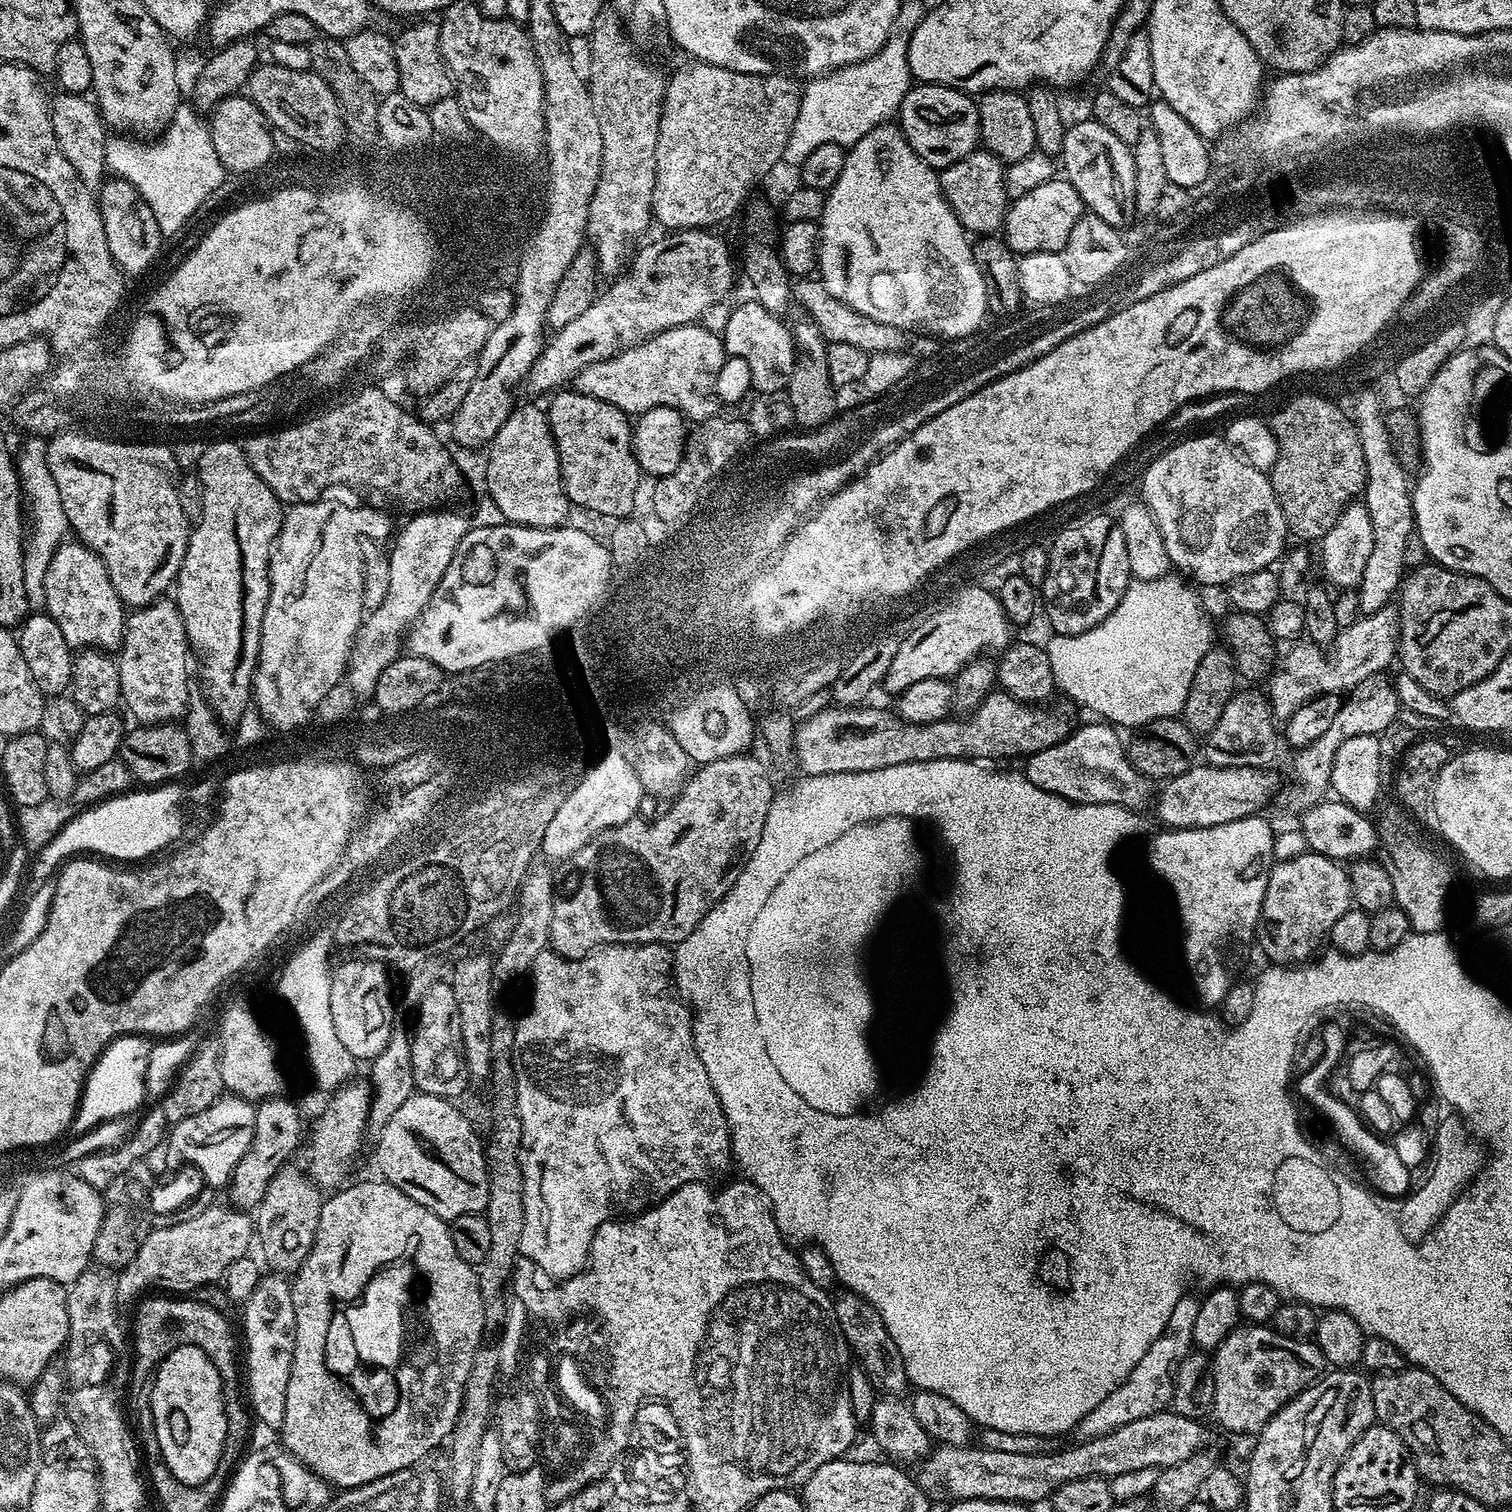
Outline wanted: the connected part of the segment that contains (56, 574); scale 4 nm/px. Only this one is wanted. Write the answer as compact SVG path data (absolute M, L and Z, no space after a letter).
M75 538L65 539L64 543L59 544L54 550L54 554L50 558L50 566L46 570L44 579L44 608L48 616L58 624L72 650L82 648L116 650L124 641L126 605L118 598L102 558L98 558L98 554L94 554L94 550L90 550Z

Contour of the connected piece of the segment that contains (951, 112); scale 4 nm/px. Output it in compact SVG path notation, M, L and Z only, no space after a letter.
M917 83L908 89L900 103L898 126L910 146L930 167L948 168L954 162L977 151L980 138L980 109L977 101L967 92L947 88L941 84Z

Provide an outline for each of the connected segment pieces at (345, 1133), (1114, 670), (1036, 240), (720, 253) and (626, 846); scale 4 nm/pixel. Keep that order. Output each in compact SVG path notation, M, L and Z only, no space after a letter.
M345 1083L343 1086L335 1089L331 1093L332 1101L324 1108L324 1113L316 1120L316 1125L311 1125L310 1136L312 1132L312 1141L308 1144L308 1164L306 1163L306 1171L317 1184L325 1189L332 1190L337 1186L343 1185L349 1179L348 1171L352 1168L352 1159L356 1156L356 1151L360 1148L360 1139L364 1136L364 1127L369 1127L369 1103L370 1088L367 1083L352 1084Z
M1175 575L1157 580L1133 579L1126 594L1122 594L1122 602L1101 624L1077 636L1053 635L1051 640L1056 648L1047 648L1050 660L1064 664L1064 676L1088 676L1088 696L1096 696L1096 692L1100 696L1116 696L1120 692L1124 696L1124 708L1160 708L1160 718L1179 717L1186 694L1190 694L1190 682L1194 682L1194 670L1198 670L1198 662L1213 647L1214 640L1199 598Z
M1053 178L1035 186L1034 190L1023 194L1008 205L1008 214L1004 218L1002 239L1017 254L1029 252L1063 253L1070 230L1086 212L1078 190L1066 178Z
M703 228L672 230L664 234L668 236L652 240L640 253L636 252L623 275L597 295L590 310L555 329L556 337L545 343L528 372L526 388L551 393L598 360L615 356L658 332L699 321L696 319L732 288L732 252L727 242L714 233Z
M741 754L715 760L709 764L699 765L696 773L687 777L686 783L679 789L680 797L672 805L665 807L660 815L655 818L633 818L619 824L617 828L607 828L597 834L594 839L582 850L578 850L567 860L559 865L560 880L558 878L558 891L555 893L553 902L553 922L550 923L550 948L556 955L564 957L566 960L581 960L601 946L611 946L613 944L666 944L675 946L680 944L691 934L706 913L711 910L715 904L720 903L720 899L727 894L729 888L734 883L734 876L731 864L743 857L749 850L755 848L756 843L760 841L760 835L764 829L764 823L768 817L768 808L772 804L774 787L768 781L768 772L764 769L764 764L753 754Z

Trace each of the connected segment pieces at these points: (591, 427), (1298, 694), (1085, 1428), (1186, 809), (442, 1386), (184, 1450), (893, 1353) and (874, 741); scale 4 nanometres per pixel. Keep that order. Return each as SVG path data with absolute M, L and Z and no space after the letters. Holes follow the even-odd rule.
M560 390L546 404L548 425L560 455L560 473L569 501L598 514L624 518L636 504L642 473L632 449L629 417L622 410L575 390Z
M1389 606L1372 616L1361 615L1352 626L1339 633L1329 652L1311 642L1300 642L1289 647L1292 649L1279 657L1266 680L1266 695L1275 715L1287 718L1294 709L1302 707L1315 696L1347 694L1366 682L1366 678L1383 673L1384 667L1397 659L1399 639L1400 614L1395 607Z
M1186 1294L1181 1298L1178 1306L1174 1306L1170 1314L1170 1322L1166 1322L1164 1333L1154 1338L1154 1342L1150 1342L1146 1354L1142 1354L1142 1358L1130 1370L1128 1381L1115 1388L1110 1394L1106 1394L1106 1398L1098 1402L1098 1406L1094 1406L1094 1410L1090 1410L1090 1414L1086 1414L1082 1422L1076 1424L1074 1432L1075 1435L1080 1435L1077 1437L1081 1441L1093 1440L1102 1434L1110 1434L1110 1430L1118 1430L1118 1426L1126 1426L1137 1418L1150 1418L1150 1414L1163 1412L1171 1405L1178 1366L1182 1366L1182 1362L1194 1348L1192 1331L1194 1318L1198 1318L1199 1309L1200 1300L1197 1297Z
M1211 762L1197 763L1163 785L1155 797L1156 816L1172 830L1222 826L1226 822L1257 815L1281 791L1280 776L1267 768L1226 768Z
M375 1179L364 1180L361 1184L349 1183L347 1186L333 1191L329 1195L333 1196L324 1200L314 1246L310 1250L306 1262L302 1262L302 1266L294 1273L292 1301L296 1307L296 1341L292 1355L290 1382L286 1386L286 1414L282 1418L282 1426L278 1430L278 1436L284 1439L282 1441L283 1447L294 1459L305 1464L314 1475L319 1476L325 1484L333 1489L352 1488L352 1490L358 1490L363 1484L381 1480L390 1474L401 1472L404 1468L415 1468L423 1461L420 1459L427 1452L434 1451L440 1443L443 1445L449 1439L463 1404L463 1392L470 1375L470 1364L474 1359L474 1352L478 1348L479 1340L483 1336L483 1296L479 1290L476 1269L473 1265L462 1262L462 1258L458 1258L458 1250L454 1250L454 1242L450 1242L448 1224L442 1217L426 1210L426 1206L414 1202L414 1198L410 1198L402 1190L398 1190L383 1179ZM330 1308L336 1308L336 1314L344 1316L344 1325L350 1325L351 1331L353 1328L357 1332L355 1335L359 1338L354 1338L354 1348L356 1348L358 1372L364 1372L364 1374L382 1372L392 1378L392 1410L388 1410L386 1414L372 1414L368 1408L356 1408L348 1396L348 1387L337 1386L333 1377L327 1376L326 1370L322 1366L320 1350L324 1344Z
M193 1344L173 1347L155 1369L151 1401L158 1444L169 1472L181 1484L206 1482L218 1466L228 1429L224 1387L214 1362Z
M849 1290L843 1291L844 1294L836 1296L834 1308L841 1332L848 1344L849 1351L856 1357L861 1358L861 1367L867 1373L872 1385L879 1393L888 1396L900 1396L910 1381L905 1372L905 1366L898 1348L894 1345L892 1333L886 1330L884 1316L878 1314L860 1295Z
M993 690L988 697L977 706L973 712L967 713L963 717L964 721L952 720L953 718L945 718L938 722L930 722L929 724L906 724L900 719L895 711L883 712L880 708L868 708L869 706L857 707L839 707L829 706L822 711L814 714L812 717L801 719L795 725L795 736L793 738L793 746L795 748L795 767L801 768L804 776L821 776L822 774L842 774L843 772L865 772L866 770L886 770L886 766L898 766L906 762L930 762L931 760L970 760L973 762L992 762L988 760L1000 760L1003 756L1021 756L1027 758L1034 755L1035 752L1046 750L1050 746L1054 746L1058 742L1062 742L1067 736L1072 735L1074 731L1074 723L1072 724L1072 716L1064 708L1048 708L1052 706L1041 706L1038 704L1023 704L1021 700L1014 699L1003 690Z

